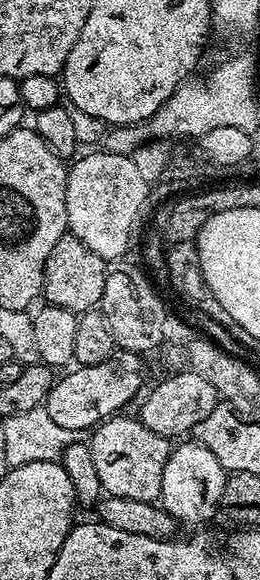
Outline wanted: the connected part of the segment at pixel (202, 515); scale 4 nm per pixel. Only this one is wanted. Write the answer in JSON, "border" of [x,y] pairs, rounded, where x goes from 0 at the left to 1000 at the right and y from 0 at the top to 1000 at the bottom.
{"border":[[[742,757],[704,759],[658,772],[654,788],[631,800],[615,869],[646,881],[646,888],[669,891],[673,900],[762,905],[746,909],[788,907],[777,905],[788,898],[815,897],[835,884],[842,890],[873,821],[846,791],[831,791],[831,784],[800,778],[800,771]]]}

